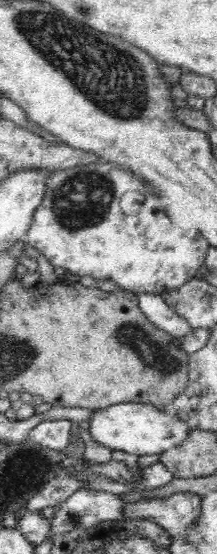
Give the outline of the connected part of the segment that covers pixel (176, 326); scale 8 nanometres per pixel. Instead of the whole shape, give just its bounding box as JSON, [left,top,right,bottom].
[138,294,192,339]

